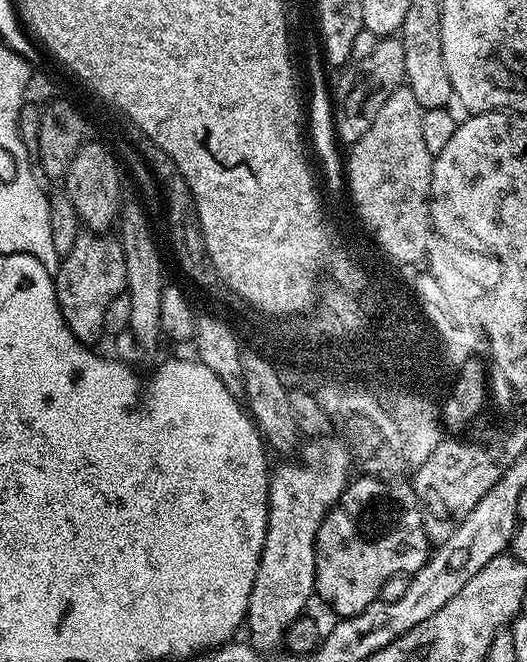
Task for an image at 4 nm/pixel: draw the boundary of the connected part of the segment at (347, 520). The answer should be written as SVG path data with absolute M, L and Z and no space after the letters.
M371 478L345 488L338 502L333 504L324 521L320 523L316 535L315 595L321 596L340 618L366 610L366 606L377 600L387 580L416 573L429 559L428 535L418 530L421 524L416 524L414 520L404 524L400 532L392 534L392 538L386 538L386 542L372 542L370 538L366 540L366 534L362 534L366 532L366 528L356 526L358 512L352 510L362 508L366 504L366 498L374 486L375 481Z

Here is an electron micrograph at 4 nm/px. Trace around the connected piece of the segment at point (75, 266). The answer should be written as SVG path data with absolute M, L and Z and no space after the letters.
M76 250L61 261L59 268L54 273L54 279L56 282L56 301L62 310L64 325L72 331L81 345L92 346L92 343L99 336L103 337L105 335L104 319L106 318L106 306L110 306L110 298L114 298L127 289L127 276L123 259L103 260L96 252Z

